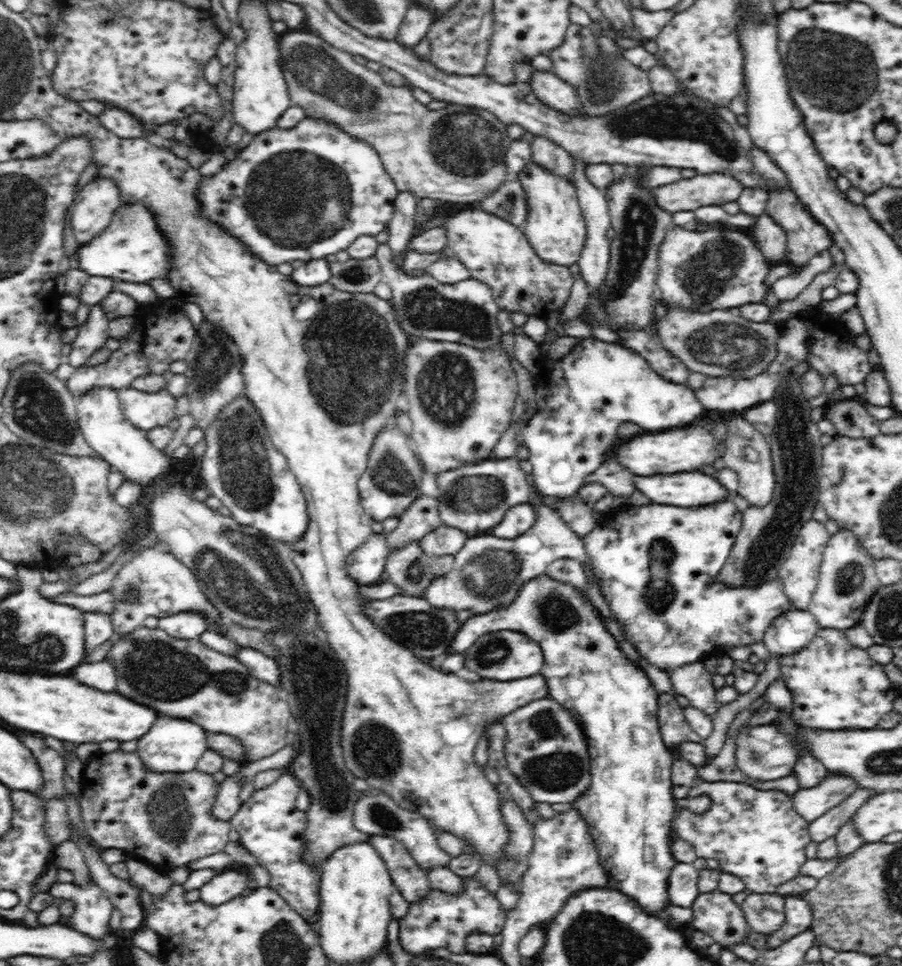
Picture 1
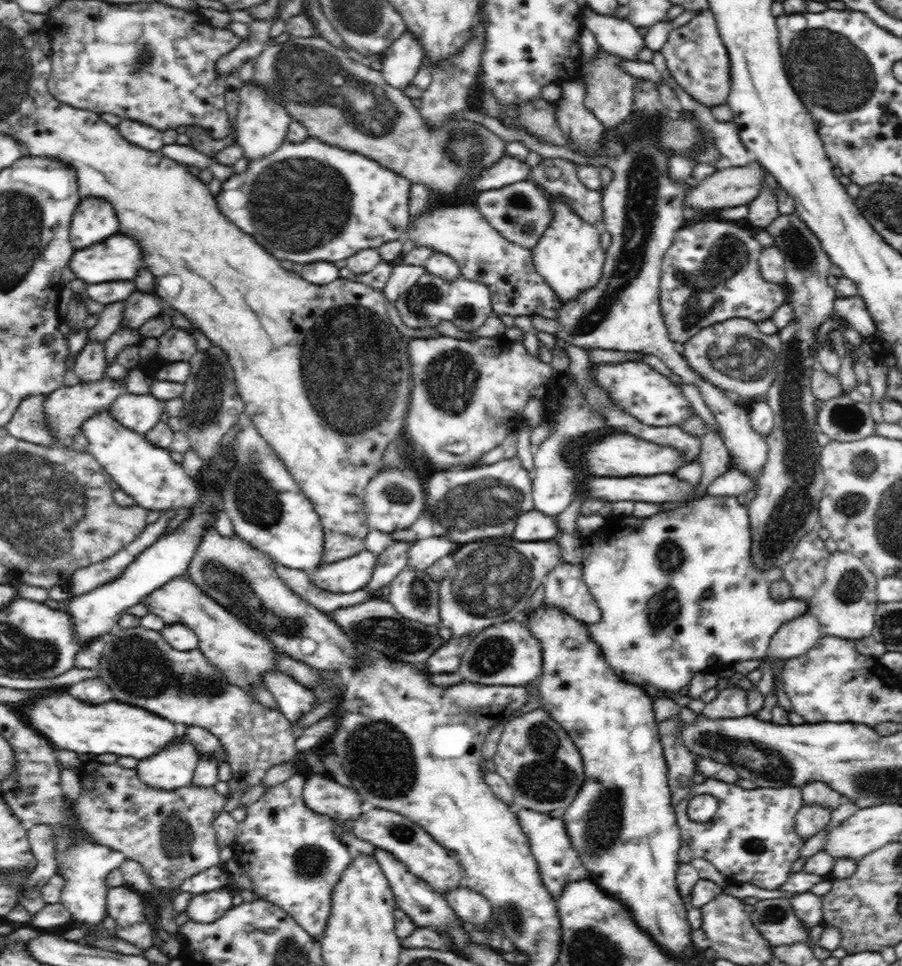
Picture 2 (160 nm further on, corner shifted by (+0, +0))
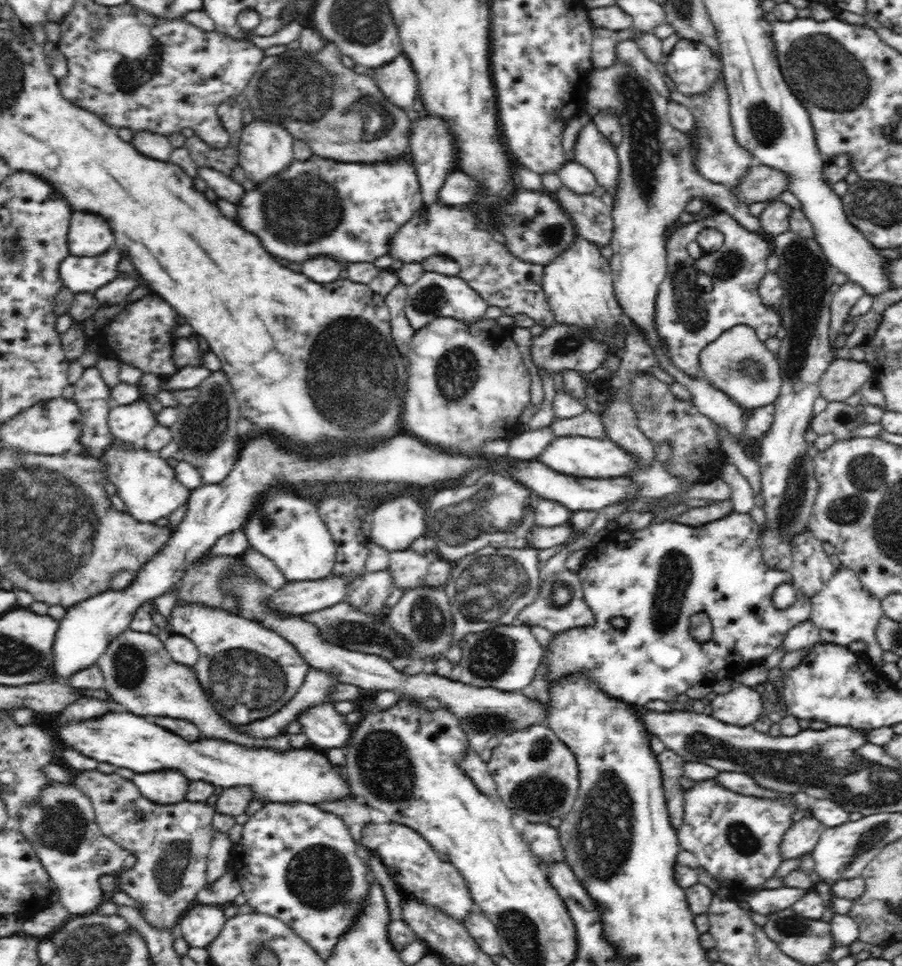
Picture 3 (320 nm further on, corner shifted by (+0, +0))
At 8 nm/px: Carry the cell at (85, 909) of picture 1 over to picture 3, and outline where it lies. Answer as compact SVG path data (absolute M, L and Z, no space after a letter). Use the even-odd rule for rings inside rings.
M50 781L41 788L40 796L19 812L20 821L16 825L54 881L60 895L59 902L67 912L72 916L94 914L109 897L102 891L100 880L123 871L124 860L130 852L102 833L90 798L73 782Z

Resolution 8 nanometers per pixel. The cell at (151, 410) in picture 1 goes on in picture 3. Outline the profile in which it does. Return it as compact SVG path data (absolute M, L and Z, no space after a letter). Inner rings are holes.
M142 399L128 405L113 404L108 417L111 436L138 447L145 446L145 437L157 426L154 412Z

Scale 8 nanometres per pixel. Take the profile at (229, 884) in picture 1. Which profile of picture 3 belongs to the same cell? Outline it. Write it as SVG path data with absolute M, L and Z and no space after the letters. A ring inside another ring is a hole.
M220 905L192 906L178 924L178 932L188 947L206 949L223 930L226 922L225 907Z

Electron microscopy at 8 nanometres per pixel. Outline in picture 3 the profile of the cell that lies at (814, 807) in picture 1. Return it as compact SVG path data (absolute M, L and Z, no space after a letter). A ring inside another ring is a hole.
M806 815L801 820L793 822L781 842L781 859L790 860L811 852L826 829L827 826L814 816Z

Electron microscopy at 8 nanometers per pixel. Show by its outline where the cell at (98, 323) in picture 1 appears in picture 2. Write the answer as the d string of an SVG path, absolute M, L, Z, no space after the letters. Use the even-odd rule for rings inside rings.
M86 342L86 346L75 356L74 374L80 382L100 382L106 370L105 343Z

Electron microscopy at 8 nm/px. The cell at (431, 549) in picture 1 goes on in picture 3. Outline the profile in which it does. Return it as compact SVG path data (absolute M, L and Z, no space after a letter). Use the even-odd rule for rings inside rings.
M411 549L389 553L389 571L395 582L395 588L404 591L408 588L425 586L425 576L429 566L438 558L440 557L434 549L423 554Z

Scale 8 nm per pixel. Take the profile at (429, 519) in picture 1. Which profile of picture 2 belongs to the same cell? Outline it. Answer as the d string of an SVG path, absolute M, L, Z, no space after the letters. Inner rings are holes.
M397 542L392 544L378 556L371 581L364 587L374 596L380 588L386 588L396 578L398 572L407 566L407 552L414 543Z

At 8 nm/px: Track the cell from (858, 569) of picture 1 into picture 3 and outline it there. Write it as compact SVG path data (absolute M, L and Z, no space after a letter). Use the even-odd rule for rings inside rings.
M843 565L841 569L835 570L821 591L810 597L810 602L812 608L810 620L819 628L822 643L848 646L851 642L862 641L867 644L867 653L873 667L878 671L883 667L884 650L875 637L878 623L884 615L882 603L862 586L853 570Z

